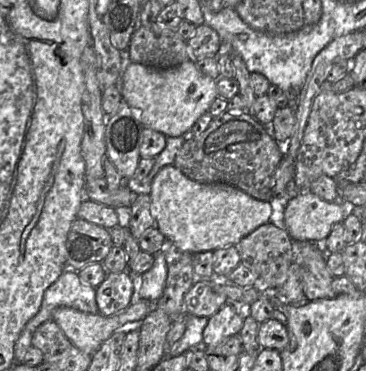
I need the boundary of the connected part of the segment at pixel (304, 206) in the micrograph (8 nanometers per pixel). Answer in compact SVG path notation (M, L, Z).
M299 190L284 207L284 227L293 241L322 243L336 223L343 223L347 209L340 201L326 202L309 190Z

